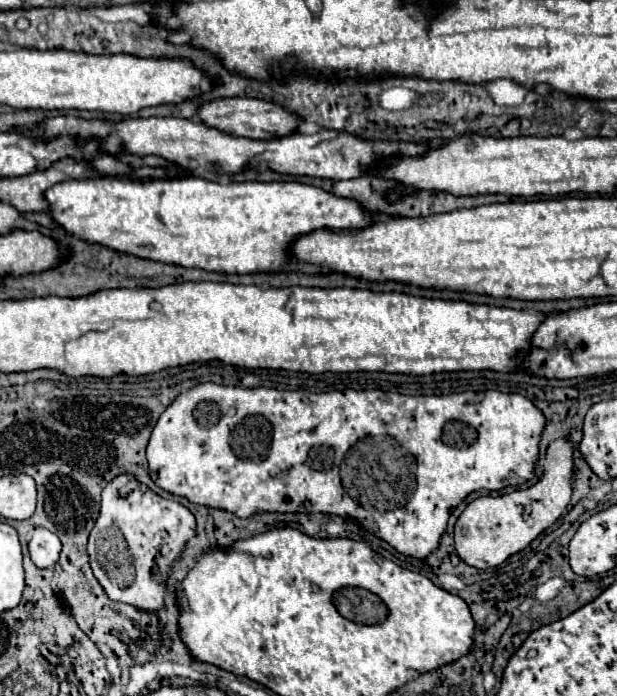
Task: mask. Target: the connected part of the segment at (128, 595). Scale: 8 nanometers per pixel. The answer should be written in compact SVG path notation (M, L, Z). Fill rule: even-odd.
M121 473L115 479L111 479L101 493L99 517L87 541L89 563L97 581L109 595L109 599L135 605L137 609L143 609L143 611L159 611L163 607L165 579L167 579L169 565L181 555L183 545L193 535L195 535L195 517L187 507L183 507L177 501L159 497L147 485L139 483L133 475Z

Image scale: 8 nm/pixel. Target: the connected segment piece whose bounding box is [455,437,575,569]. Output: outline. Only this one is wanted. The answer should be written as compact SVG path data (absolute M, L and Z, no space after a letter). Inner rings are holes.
M567 437L553 441L545 453L543 477L527 489L519 489L499 497L473 499L455 523L455 549L459 557L477 569L489 569L501 565L507 557L523 551L533 539L551 527L567 509L573 491L575 463L573 443Z

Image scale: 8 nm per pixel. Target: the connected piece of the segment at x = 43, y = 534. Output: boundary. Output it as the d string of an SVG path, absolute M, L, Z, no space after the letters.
M37 527L31 541L29 541L29 553L31 553L31 561L39 569L53 567L59 559L59 553L61 553L61 541L57 539L55 533L51 533L43 527Z

